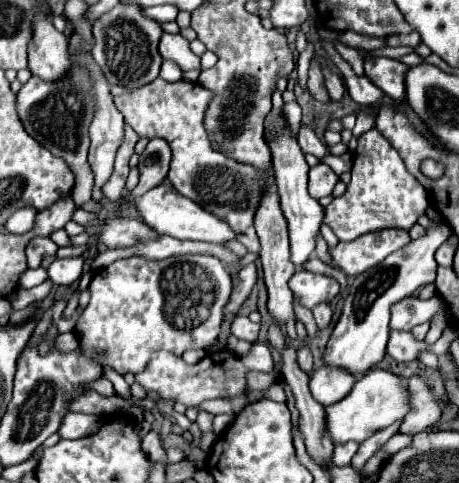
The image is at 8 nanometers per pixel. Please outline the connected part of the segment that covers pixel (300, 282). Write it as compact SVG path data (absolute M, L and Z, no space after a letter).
M298 270L290 278L290 290L294 292L294 296L298 296L302 306L314 308L318 302L330 302L340 292L340 284L332 276Z

